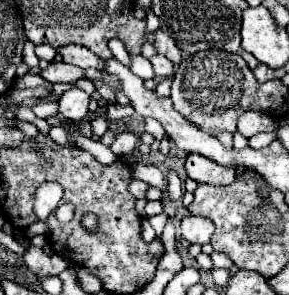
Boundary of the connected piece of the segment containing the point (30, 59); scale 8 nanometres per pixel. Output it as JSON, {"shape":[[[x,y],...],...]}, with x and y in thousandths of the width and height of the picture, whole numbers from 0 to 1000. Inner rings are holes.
{"shape":[[[90,132],[83,166],[80,166],[80,190],[76,203],[104,227],[118,231],[135,220],[135,200],[121,186],[118,176],[121,153],[104,142],[97,132]]]}

